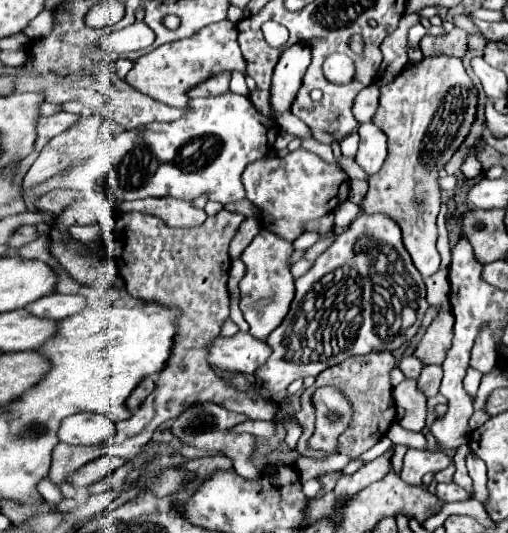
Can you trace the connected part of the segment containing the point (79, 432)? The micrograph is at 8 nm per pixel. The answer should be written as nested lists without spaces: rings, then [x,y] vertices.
[[[79,412],[61,422],[59,440],[67,444],[103,444],[115,434],[115,424],[95,412]]]

